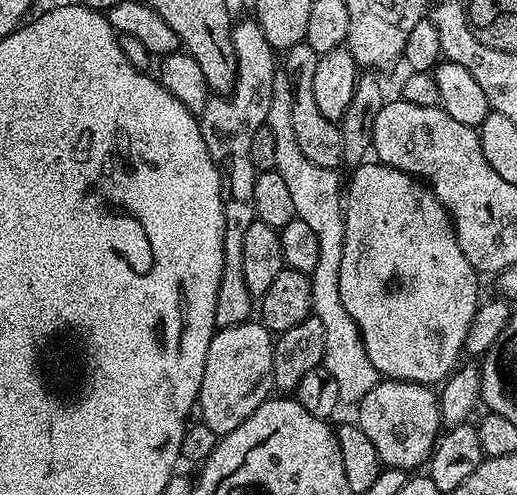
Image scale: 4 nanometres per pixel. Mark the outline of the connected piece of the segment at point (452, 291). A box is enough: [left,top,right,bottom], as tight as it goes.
[339,163,482,387]

